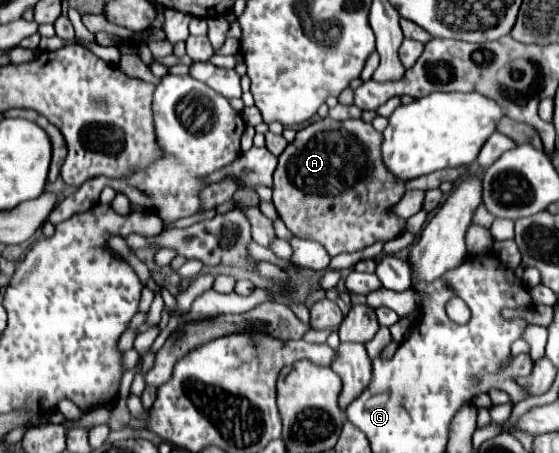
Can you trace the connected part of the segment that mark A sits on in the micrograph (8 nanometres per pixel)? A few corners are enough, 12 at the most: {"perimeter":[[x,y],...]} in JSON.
{"perimeter":[[362,120],[278,156],[272,202],[330,256],[402,234],[404,182]]}

